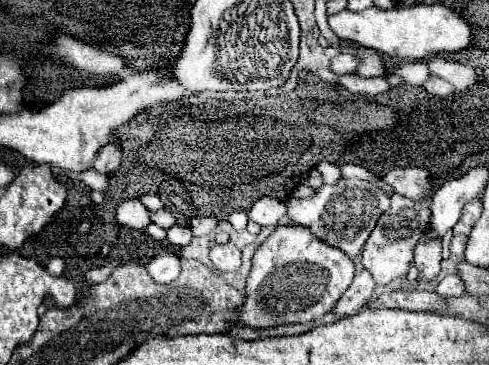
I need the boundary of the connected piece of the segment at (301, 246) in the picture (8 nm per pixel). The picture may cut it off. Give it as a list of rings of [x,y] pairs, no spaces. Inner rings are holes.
[[[275,227],[253,257],[245,291],[247,301],[235,321],[239,321],[239,325],[263,329],[319,319],[335,307],[337,299],[353,281],[353,275],[355,265],[347,253],[315,237],[309,227]]]

